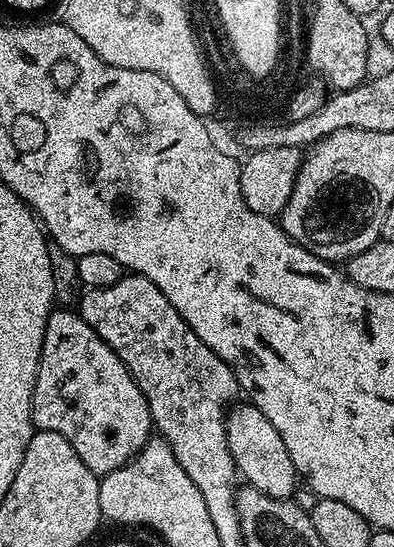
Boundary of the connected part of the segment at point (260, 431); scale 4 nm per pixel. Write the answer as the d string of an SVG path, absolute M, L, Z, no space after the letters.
M234 405L225 416L227 442L237 464L238 475L248 485L267 496L292 499L297 486L299 487L299 475L295 464L291 464L287 444L283 444L283 439L279 437L279 432L275 432L271 420L267 420L267 416L263 416L257 406L244 405Z

